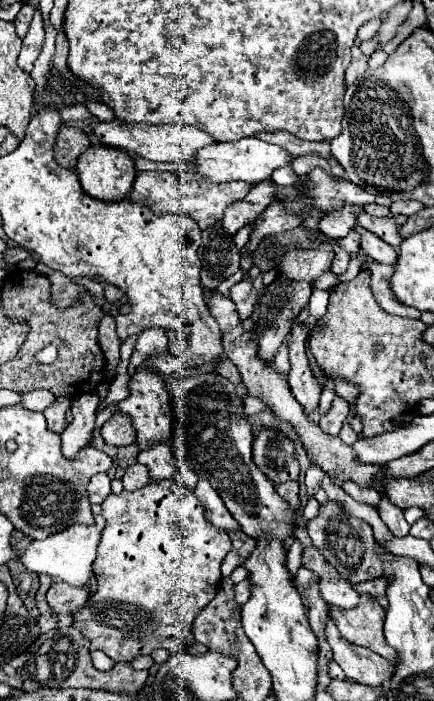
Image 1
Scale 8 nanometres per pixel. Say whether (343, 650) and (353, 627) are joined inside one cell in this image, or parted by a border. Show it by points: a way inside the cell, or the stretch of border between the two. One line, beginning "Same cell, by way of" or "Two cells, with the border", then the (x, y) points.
Two cells, with the border (329, 615), (333, 617), (340, 634), (346, 640), (349, 640), (356, 646), (369, 648), (372, 652), (389, 660), (395, 667)

